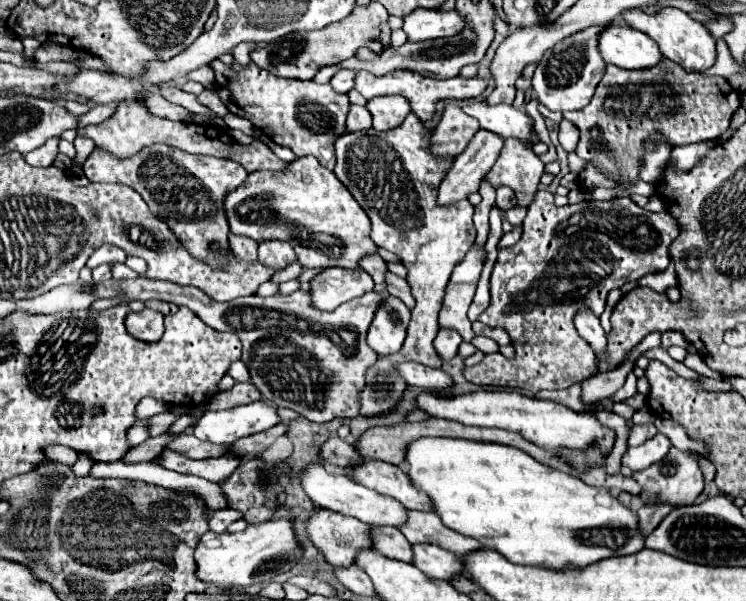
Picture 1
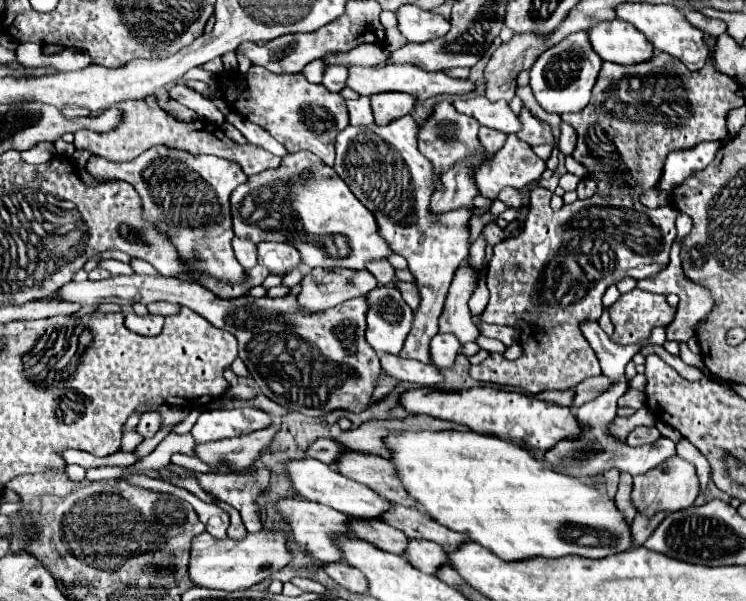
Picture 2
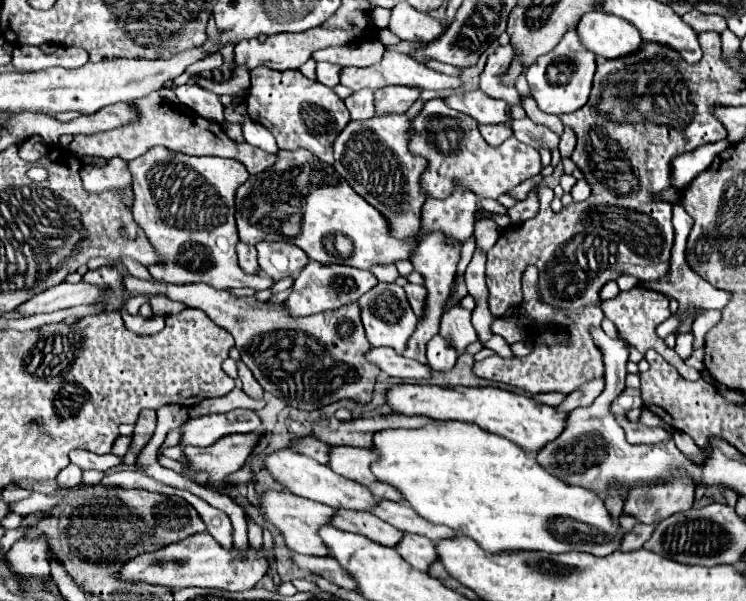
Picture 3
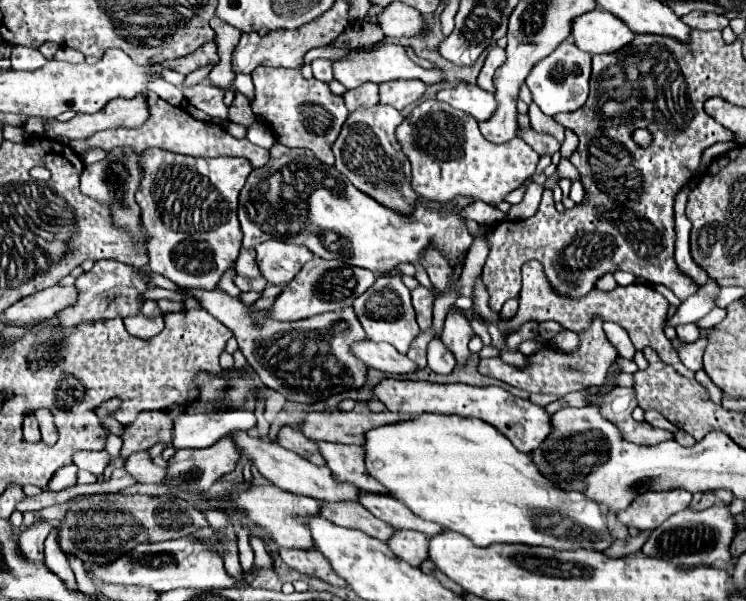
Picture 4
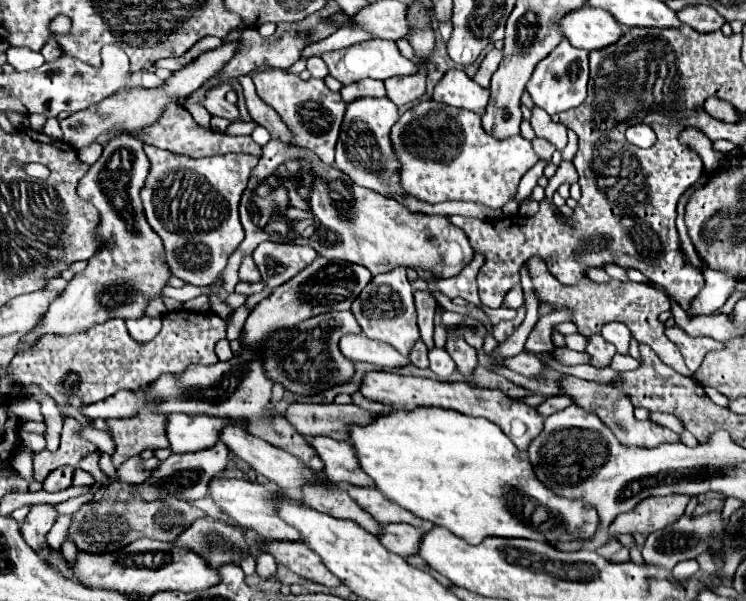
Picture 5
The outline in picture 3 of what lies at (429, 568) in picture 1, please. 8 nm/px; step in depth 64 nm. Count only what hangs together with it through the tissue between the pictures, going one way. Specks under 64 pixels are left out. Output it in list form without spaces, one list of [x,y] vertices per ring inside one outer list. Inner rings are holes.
[[[404,534],[400,544],[396,544],[394,548],[408,564],[412,564],[414,568],[426,572],[428,566],[436,560],[436,552],[434,552],[434,542],[424,538],[424,536],[416,536],[416,534]]]

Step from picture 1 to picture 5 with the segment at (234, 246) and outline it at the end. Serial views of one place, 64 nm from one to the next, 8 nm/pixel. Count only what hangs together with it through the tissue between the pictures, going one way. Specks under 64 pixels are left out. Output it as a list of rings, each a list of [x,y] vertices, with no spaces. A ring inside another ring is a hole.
[[[250,256],[244,258],[238,274],[240,274],[240,280],[244,280],[244,282],[260,282],[260,272],[256,272],[256,264]]]

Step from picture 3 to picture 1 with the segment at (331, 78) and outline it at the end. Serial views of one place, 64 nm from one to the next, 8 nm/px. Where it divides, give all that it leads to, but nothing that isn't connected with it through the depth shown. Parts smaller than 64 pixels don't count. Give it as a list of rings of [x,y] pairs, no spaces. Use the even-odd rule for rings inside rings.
[[[338,70],[332,76],[330,84],[336,92],[350,92],[354,88],[354,72],[352,70]]]

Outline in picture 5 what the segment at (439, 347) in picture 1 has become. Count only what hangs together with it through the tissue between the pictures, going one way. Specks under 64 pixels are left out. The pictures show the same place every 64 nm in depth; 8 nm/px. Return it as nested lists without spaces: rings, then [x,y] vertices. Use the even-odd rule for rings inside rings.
[[[432,348],[428,352],[430,358],[430,370],[440,378],[440,380],[448,380],[454,372],[456,372],[456,364],[454,360],[448,356],[446,350],[442,348]]]

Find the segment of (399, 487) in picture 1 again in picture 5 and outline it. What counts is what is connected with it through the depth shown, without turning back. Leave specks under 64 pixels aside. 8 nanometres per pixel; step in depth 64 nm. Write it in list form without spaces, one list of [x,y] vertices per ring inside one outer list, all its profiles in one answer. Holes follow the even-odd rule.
[[[304,436],[308,444],[316,450],[320,460],[326,466],[326,478],[334,484],[354,484],[354,486],[374,486],[354,456],[354,450],[348,442],[338,442],[326,436]]]

